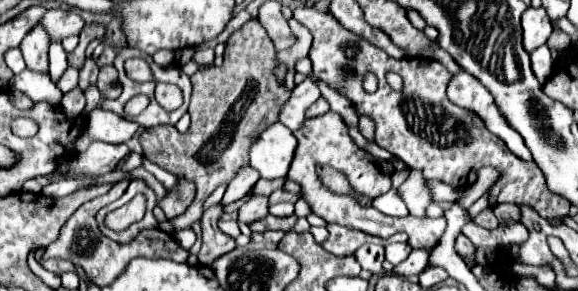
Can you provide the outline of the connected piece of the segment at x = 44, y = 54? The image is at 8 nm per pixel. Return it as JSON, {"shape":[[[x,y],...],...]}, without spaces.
{"shape":[[[36,26],[20,44],[20,50],[24,54],[24,62],[28,70],[34,72],[48,72],[48,36],[42,30],[42,26]]]}

